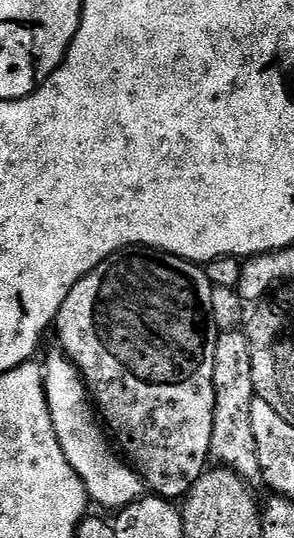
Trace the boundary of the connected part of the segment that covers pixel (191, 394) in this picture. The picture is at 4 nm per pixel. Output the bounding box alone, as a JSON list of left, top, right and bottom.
[54,246,218,501]

